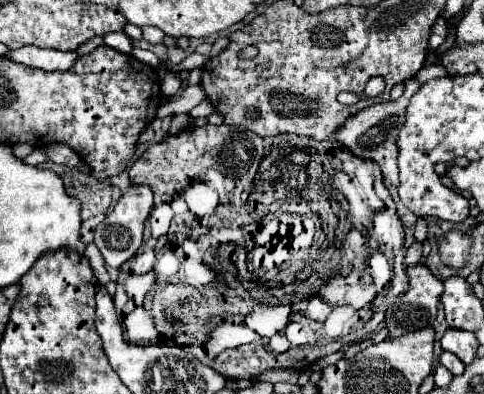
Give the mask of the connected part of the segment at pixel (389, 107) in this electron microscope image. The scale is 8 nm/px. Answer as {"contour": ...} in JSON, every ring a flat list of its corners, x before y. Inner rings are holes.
{"contour":[[407,80,405,82,405,92,399,100,395,102,383,102,383,104,373,104,365,110,359,112,359,116,351,116,339,130,337,130,337,140,341,144,345,144,355,156,363,158,363,160,373,160,379,164,385,182,397,186,399,184,399,166,397,166,397,156,399,156,399,148,397,148,397,136,399,136,399,128,403,128,405,124,405,112,407,112,407,104,411,100,411,96,421,88,421,84,417,80]]}

